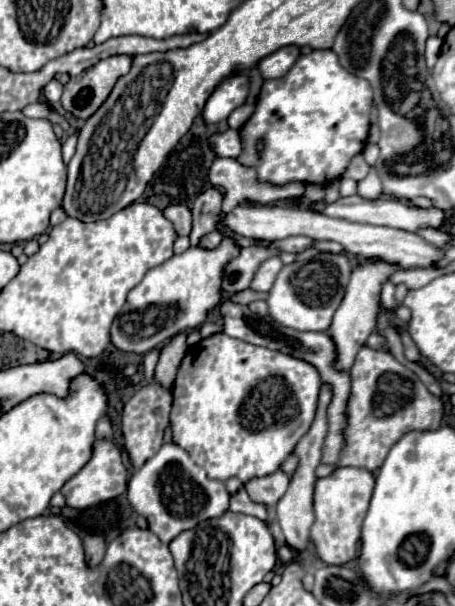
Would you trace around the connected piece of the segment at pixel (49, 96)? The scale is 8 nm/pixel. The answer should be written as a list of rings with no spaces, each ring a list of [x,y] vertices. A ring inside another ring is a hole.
[[[52,79],[52,81],[44,87],[42,95],[44,95],[44,99],[46,99],[50,105],[58,105],[60,95],[62,95],[62,83],[56,81],[56,79]]]

